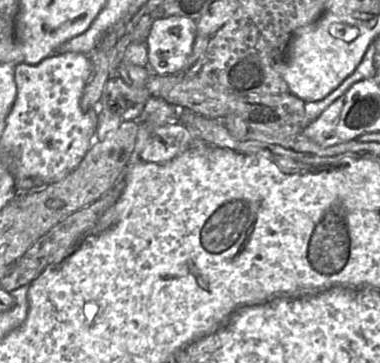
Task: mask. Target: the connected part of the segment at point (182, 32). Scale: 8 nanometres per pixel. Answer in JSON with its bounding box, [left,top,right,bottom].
[145,16,197,75]

